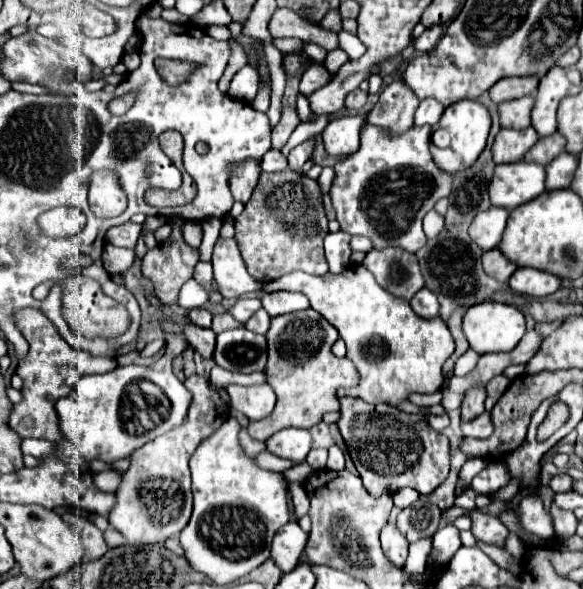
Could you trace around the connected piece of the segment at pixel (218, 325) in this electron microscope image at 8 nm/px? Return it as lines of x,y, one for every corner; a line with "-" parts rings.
223,313
223,315
215,315
213,317
213,331
215,333
221,333
221,331
227,331
227,329
237,329
237,327
243,327
243,323
237,323
233,317
229,317
229,313

